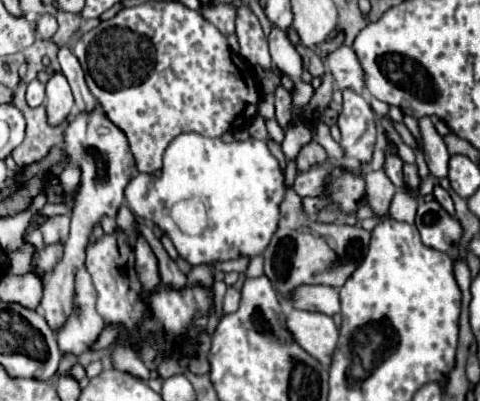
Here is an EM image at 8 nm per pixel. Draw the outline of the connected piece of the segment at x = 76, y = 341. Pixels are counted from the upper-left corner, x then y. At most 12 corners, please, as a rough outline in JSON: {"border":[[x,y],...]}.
{"border":[[84,267],[76,273],[76,303],[58,333],[64,355],[88,351],[104,329],[96,291]]}

